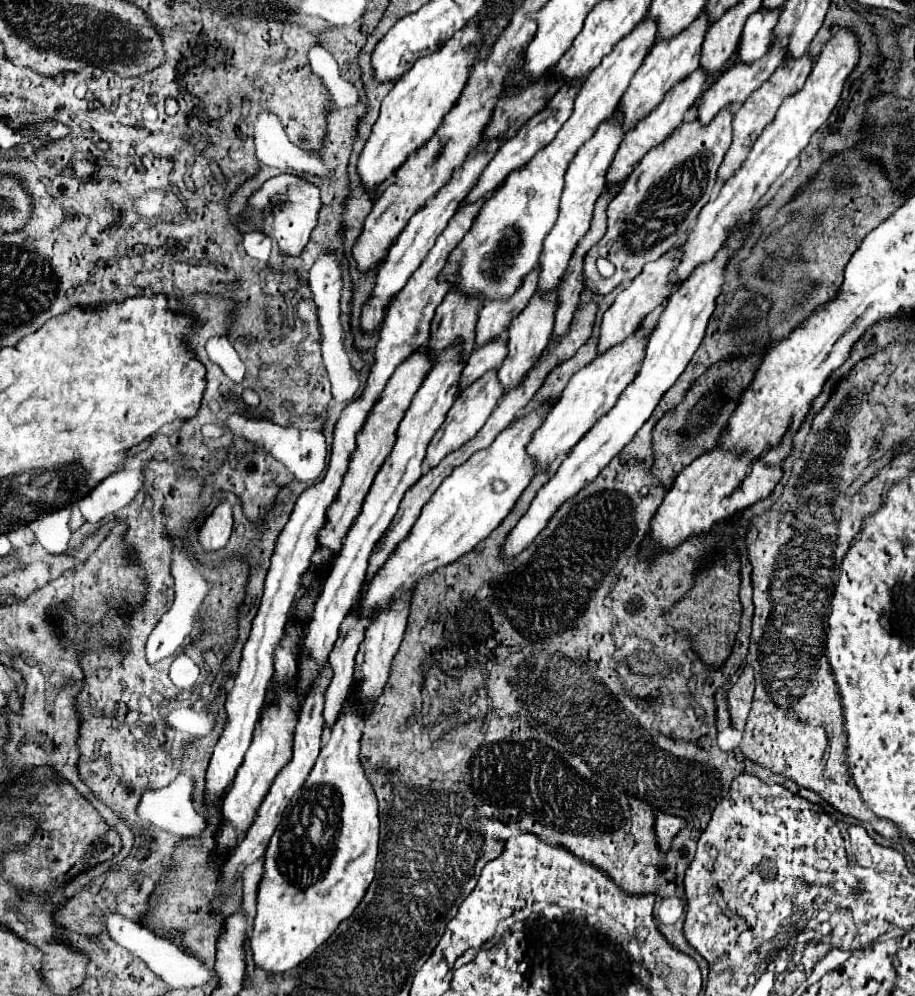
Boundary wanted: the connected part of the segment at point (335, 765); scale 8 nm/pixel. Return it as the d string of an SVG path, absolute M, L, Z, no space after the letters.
M344 703L314 769L284 809L282 821L264 853L264 877L258 887L256 903L258 913L248 941L256 965L270 973L284 973L308 959L336 931L336 927L352 915L374 879L380 819L374 789L360 765L362 725L364 717L354 713L354 705Z

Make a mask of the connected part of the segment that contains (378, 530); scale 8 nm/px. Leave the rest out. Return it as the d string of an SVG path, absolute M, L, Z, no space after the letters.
M446 349L446 353L440 353L438 361L426 375L422 387L418 389L410 409L406 411L406 415L398 427L396 445L394 445L390 457L384 461L382 469L378 471L378 477L374 479L374 485L370 487L370 493L366 495L362 513L350 527L344 547L338 553L338 557L334 559L334 565L332 565L332 569L324 581L322 593L316 601L312 621L308 625L308 633L304 639L302 659L300 659L300 679L296 685L296 691L300 693L300 697L304 697L308 693L310 685L320 675L322 663L328 659L328 655L334 647L334 641L338 639L340 623L348 615L350 605L356 603L356 599L358 599L358 591L360 591L360 587L364 583L364 575L366 575L368 557L370 557L374 545L378 543L378 537L382 537L382 533L390 525L392 517L396 515L406 489L410 489L422 477L422 459L426 455L426 445L430 443L430 437L434 437L434 433L440 429L442 421L446 419L448 409L456 401L458 377L460 377L462 369L464 369L464 361L462 361L462 353L458 353L458 349Z

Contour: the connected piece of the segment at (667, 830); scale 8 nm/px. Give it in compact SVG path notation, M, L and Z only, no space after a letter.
M658 813L658 817L656 817L656 835L658 835L658 841L660 841L662 853L668 851L670 837L674 837L684 825L686 825L686 823L684 823L680 817L666 815L666 813Z

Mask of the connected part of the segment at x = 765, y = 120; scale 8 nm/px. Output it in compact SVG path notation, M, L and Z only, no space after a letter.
M806 53L806 57L798 57L798 61L794 61L794 65L780 65L780 67L770 75L770 79L768 79L760 89L756 89L756 93L750 95L750 97L742 103L742 107L738 107L738 111L734 113L734 121L732 121L734 139L732 139L732 145L730 145L730 149L728 149L728 153L726 153L724 161L722 161L722 165L720 165L720 169L718 169L718 177L722 177L722 179L726 181L726 179L730 179L730 177L734 175L734 171L742 165L742 161L744 161L746 155L750 153L750 149L752 149L754 141L758 139L758 135L764 131L764 127L766 127L768 123L774 121L774 115L776 115L776 111L780 109L782 101L784 101L786 97L790 97L792 93L796 93L798 89L802 89L806 77L808 77L810 71L812 71L812 65L814 65L814 59L812 59L808 53Z

